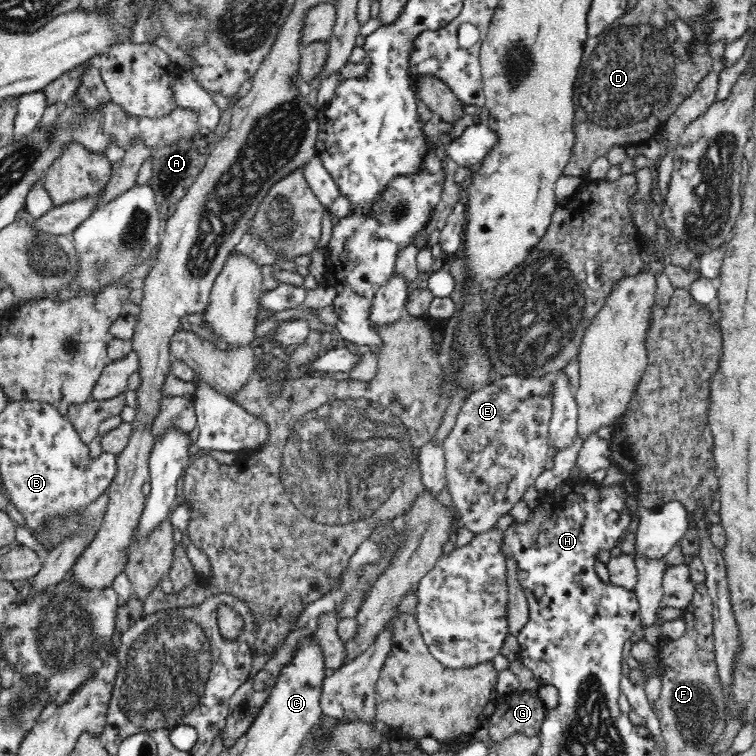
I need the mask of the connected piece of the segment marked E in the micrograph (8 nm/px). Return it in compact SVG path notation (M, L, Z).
M504 376L494 378L483 389L470 392L461 406L453 429L443 442L447 488L460 513L463 526L474 533L492 529L519 502L530 484L542 474L549 449L549 422L552 414L552 383L545 378Z

